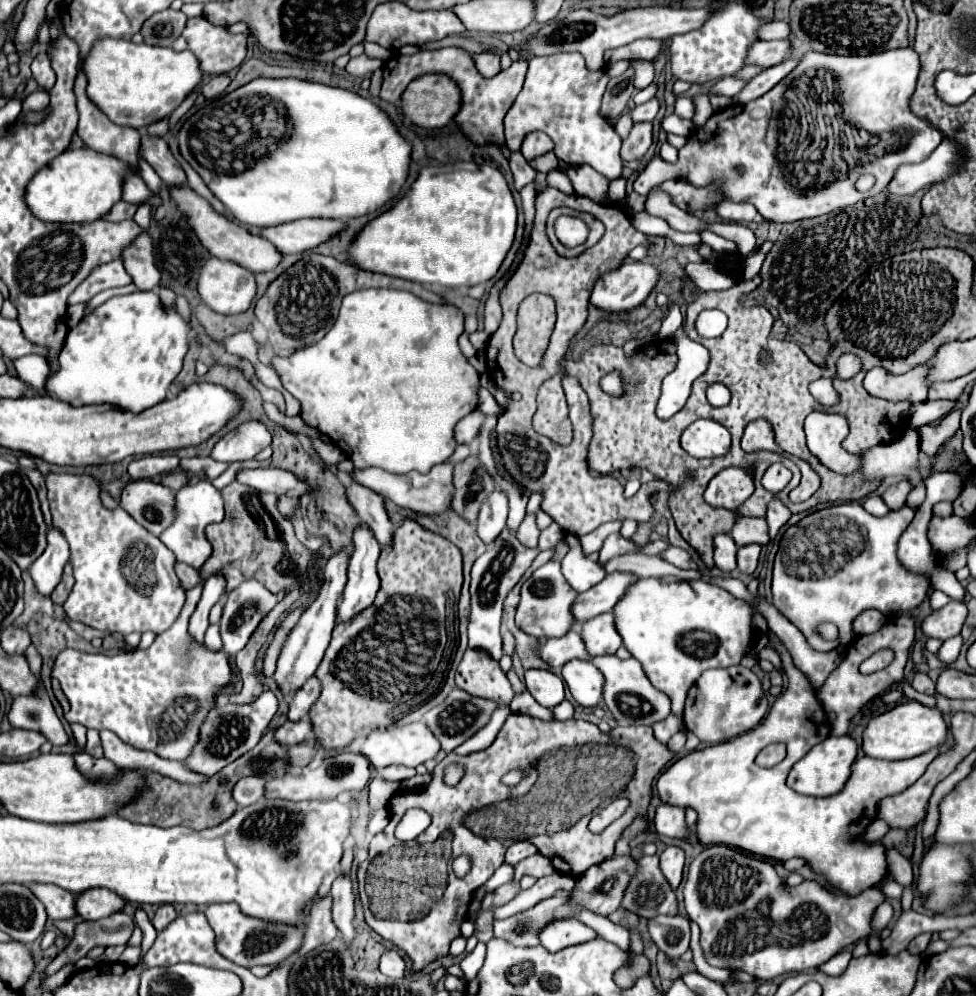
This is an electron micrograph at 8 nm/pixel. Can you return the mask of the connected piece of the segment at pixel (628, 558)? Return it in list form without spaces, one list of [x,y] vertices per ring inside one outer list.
[[[625,553],[625,557],[613,557],[613,561],[609,561],[609,565],[603,565],[607,573],[613,571],[627,571],[627,573],[637,573],[639,577],[665,577],[665,575],[673,575],[679,579],[701,579],[701,575],[697,571],[683,571],[677,569],[673,565],[669,565],[667,561],[663,561],[661,557],[643,557],[643,553]]]

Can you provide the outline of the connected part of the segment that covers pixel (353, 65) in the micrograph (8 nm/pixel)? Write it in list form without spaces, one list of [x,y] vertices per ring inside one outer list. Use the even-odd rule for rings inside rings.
[[[359,55],[347,63],[345,71],[353,77],[365,77],[365,75],[371,75],[373,71],[377,71],[381,65],[383,65],[383,61],[379,61],[379,59],[369,59],[367,55]]]

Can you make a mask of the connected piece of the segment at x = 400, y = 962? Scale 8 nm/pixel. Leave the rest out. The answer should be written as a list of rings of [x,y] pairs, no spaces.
[[[389,951],[381,957],[381,973],[385,973],[387,977],[395,977],[401,979],[407,973],[407,965],[405,959],[397,953],[397,951]]]

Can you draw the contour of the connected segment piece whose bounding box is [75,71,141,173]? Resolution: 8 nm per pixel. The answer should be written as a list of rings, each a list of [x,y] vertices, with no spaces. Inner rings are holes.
[[[79,71],[77,75],[77,81],[75,81],[75,95],[77,95],[77,109],[79,109],[79,125],[77,125],[77,135],[83,139],[83,143],[93,149],[93,151],[101,151],[101,153],[107,153],[107,155],[113,155],[121,161],[127,161],[127,165],[139,173],[139,161],[137,161],[137,149],[139,149],[139,131],[137,129],[131,129],[131,127],[119,127],[115,125],[113,121],[109,121],[105,117],[105,113],[101,113],[85,95],[85,75]]]

